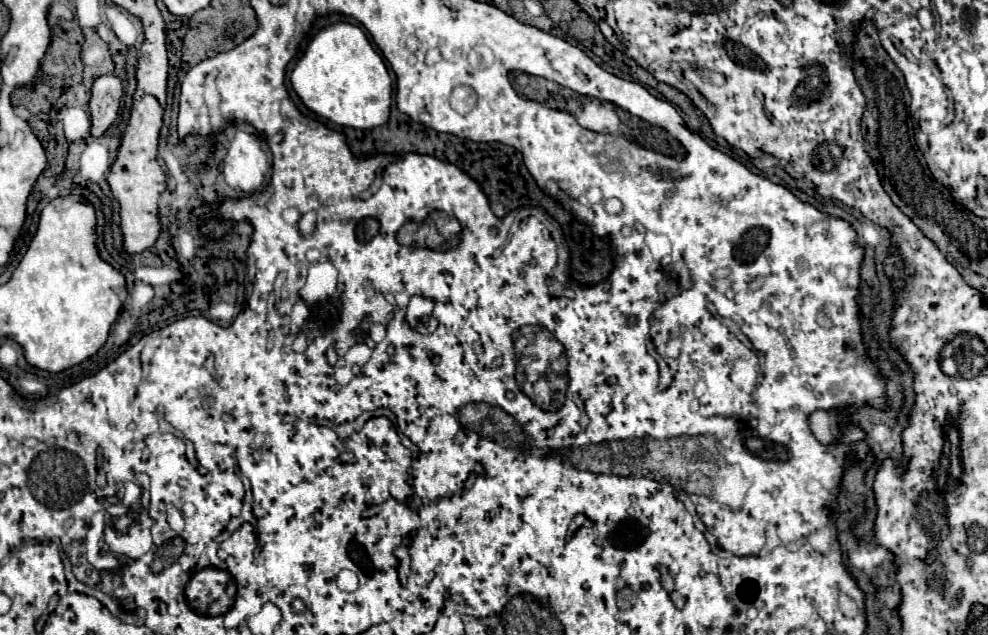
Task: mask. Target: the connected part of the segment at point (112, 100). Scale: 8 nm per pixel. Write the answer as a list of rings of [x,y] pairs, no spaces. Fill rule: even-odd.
[[[100,76],[92,86],[92,136],[102,136],[118,116],[122,98],[122,80],[118,76]]]

